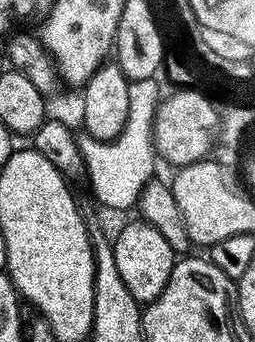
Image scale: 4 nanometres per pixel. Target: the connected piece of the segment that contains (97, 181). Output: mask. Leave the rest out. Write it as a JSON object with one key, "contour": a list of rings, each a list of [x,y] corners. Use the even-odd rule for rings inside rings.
{"contour":[[[155,78],[133,79],[129,82],[130,113],[122,133],[113,139],[95,139],[87,133],[79,136],[80,152],[84,158],[86,176],[92,181],[92,191],[108,207],[135,208],[142,189],[153,178],[158,164],[156,146],[152,140],[152,126],[156,108],[160,105],[162,90]]]}

